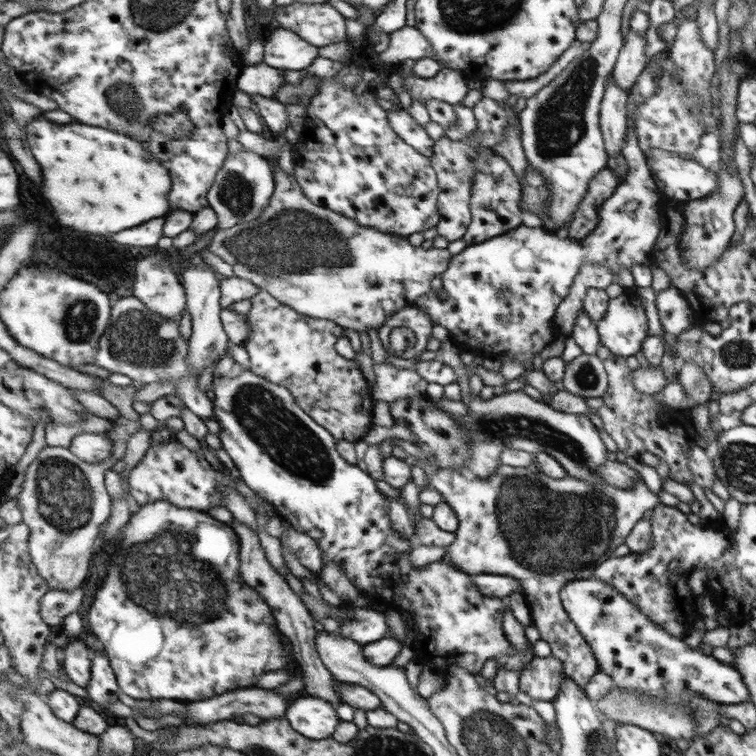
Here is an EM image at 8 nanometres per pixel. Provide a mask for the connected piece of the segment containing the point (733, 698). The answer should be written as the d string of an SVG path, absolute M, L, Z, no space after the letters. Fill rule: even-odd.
M592 577L572 580L561 588L560 593L562 604L564 604L565 611L569 613L570 620L577 625L582 636L592 646L600 671L608 674L616 686L625 689L634 688L635 691L643 691L650 696L662 696L662 699L678 699L682 692L690 690L708 701L724 705L749 702L751 693L738 669L732 664L729 665L712 658L712 654L710 656L702 654L700 650L696 650L696 647L688 646L684 638L674 636L673 633L658 627L640 612L638 605L635 605L626 595L622 595L614 585Z

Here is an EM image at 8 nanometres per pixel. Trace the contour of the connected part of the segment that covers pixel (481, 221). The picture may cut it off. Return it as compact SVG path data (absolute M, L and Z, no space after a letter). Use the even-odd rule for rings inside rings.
M478 150L478 159L474 160L474 186L472 196L472 223L463 237L466 247L473 246L515 230L522 225L522 210L519 203L522 197L520 180L514 174L509 162L494 152Z

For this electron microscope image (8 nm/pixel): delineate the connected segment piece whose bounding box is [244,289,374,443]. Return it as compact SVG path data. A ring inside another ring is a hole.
M261 289L261 292L252 300L252 302L253 305L251 311L249 312L249 316L250 322L252 322L250 323L250 326L252 326L252 330L254 331L252 331L252 335L248 337L248 341L244 344L251 360L250 370L257 373L259 376L274 381L276 384L288 387L294 393L294 396L297 397L297 401L302 405L302 408L305 409L306 412L309 412L310 416L314 417L314 420L317 420L320 424L329 428L330 432L333 432L334 436L338 440L348 440L348 442L356 443L358 438L362 438L362 436L368 432L368 428L372 426L372 406L374 406L374 400L372 400L372 392L370 392L370 388L368 388L366 378L362 376L362 372L360 372L360 370L358 370L358 366L356 366L357 362L352 357L350 359L346 358L346 355L337 349L338 341L345 336L346 328L333 320L319 319L302 314L296 309L291 308L289 305L283 304L268 290Z

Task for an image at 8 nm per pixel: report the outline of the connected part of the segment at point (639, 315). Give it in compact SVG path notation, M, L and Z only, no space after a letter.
M622 294L618 298L609 300L606 314L600 320L595 321L597 333L600 336L601 344L606 346L617 358L626 359L634 356L644 345L642 340L648 337L648 318L644 312L644 306L632 296L632 294Z

